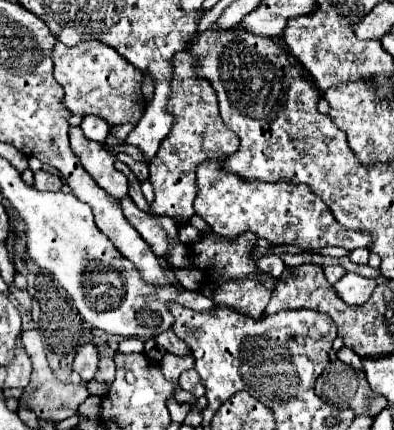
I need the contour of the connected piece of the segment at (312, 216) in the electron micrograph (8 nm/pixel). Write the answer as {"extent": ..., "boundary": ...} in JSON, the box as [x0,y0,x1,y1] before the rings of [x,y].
{"extent":[195,157,371,251],"boundary":[[[223,157],[203,161],[197,167],[197,197],[195,213],[209,223],[209,227],[227,239],[235,239],[247,231],[273,245],[295,245],[303,251],[315,251],[321,247],[343,247],[347,251],[357,247],[369,247],[371,235],[359,231],[347,231],[337,223],[325,201],[311,191],[307,185],[293,183],[265,183],[247,181],[223,167]]]}

